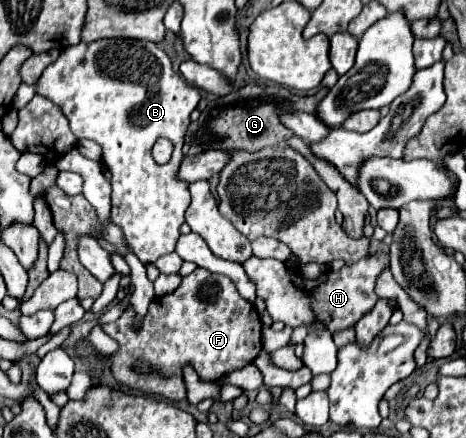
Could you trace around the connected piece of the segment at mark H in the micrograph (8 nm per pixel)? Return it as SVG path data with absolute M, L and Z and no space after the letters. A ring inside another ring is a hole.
M373 254L367 258L357 260L351 266L343 266L337 272L327 272L315 280L299 276L299 272L287 268L279 260L261 260L257 256L249 258L245 264L245 274L249 280L261 280L263 284L257 290L257 296L265 300L267 312L271 314L273 320L285 322L285 326L297 328L301 324L307 326L307 332L313 332L315 324L321 322L331 336L335 332L353 328L365 312L371 312L371 308L377 304L379 296L375 294L375 282L377 276L389 268L389 254ZM295 280L303 280L303 290L295 286Z

